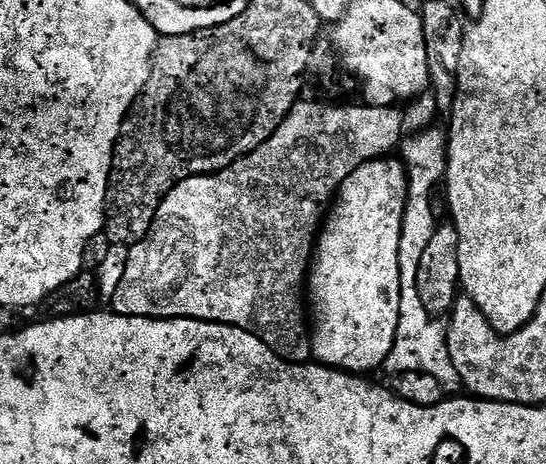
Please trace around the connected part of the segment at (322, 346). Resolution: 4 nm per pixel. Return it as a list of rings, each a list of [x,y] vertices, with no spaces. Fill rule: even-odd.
[[[397,157],[370,159],[359,165],[347,181],[341,183],[317,236],[307,276],[307,299],[311,304],[313,359],[338,371],[369,373],[384,368],[395,345],[401,312],[401,266],[399,241],[403,217],[409,200],[409,172]]]

